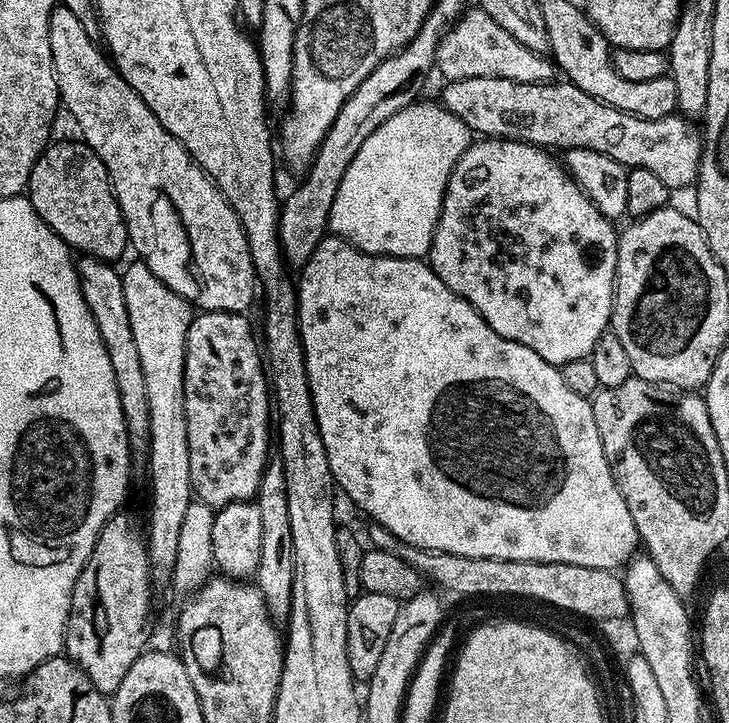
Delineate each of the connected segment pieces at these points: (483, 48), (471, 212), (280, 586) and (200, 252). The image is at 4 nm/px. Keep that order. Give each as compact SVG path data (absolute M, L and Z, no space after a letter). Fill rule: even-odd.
M478 6L469 7L440 39L436 68L445 81L497 76L523 84L546 84L553 79L554 73L553 61L547 55L522 46L518 38L506 34L506 30Z
M499 138L477 139L462 154L462 158L454 166L444 191L444 201L440 207L440 217L434 230L432 245L426 257L432 265L434 274L450 286L454 294L463 300L468 300L478 310L478 314L497 334L507 340L518 342L522 346L530 346L534 354L538 354L546 362L563 366L566 362L583 360L591 357L596 343L604 332L609 331L612 319L612 296L616 292L616 263L618 262L618 232L613 221L600 213L598 206L585 192L576 185L568 174L567 167L555 160L549 149L541 148L539 144L527 144L521 140L502 140Z
M278 458L269 459L264 467L260 489L254 503L262 518L262 558L258 558L258 570L254 583L266 602L266 610L273 621L287 621L292 609L292 583L294 582L294 538L290 534L290 509L286 503L286 470Z
M57 6L52 10L50 54L54 54L54 72L57 75L57 86L63 107L68 107L69 114L76 119L83 143L88 144L106 166L112 183L112 193L116 195L116 201L124 215L131 251L137 257L141 257L144 252L144 240L148 240L148 236L144 236L144 224L152 228L152 220L148 220L148 192L160 192L160 184L164 184L164 188L168 188L168 196L176 200L176 208L180 208L180 216L184 216L188 232L192 232L196 264L200 264L200 276L204 276L204 310L247 313L256 292L258 296L258 277L254 270L254 262L250 258L250 246L240 225L240 219L228 205L226 198L216 189L213 180L196 165L192 155L164 129L162 122L158 122L158 118L146 106L146 102L142 102L140 95L120 77L115 64L102 51L101 45L86 34L86 29L78 22L77 15L63 6Z

